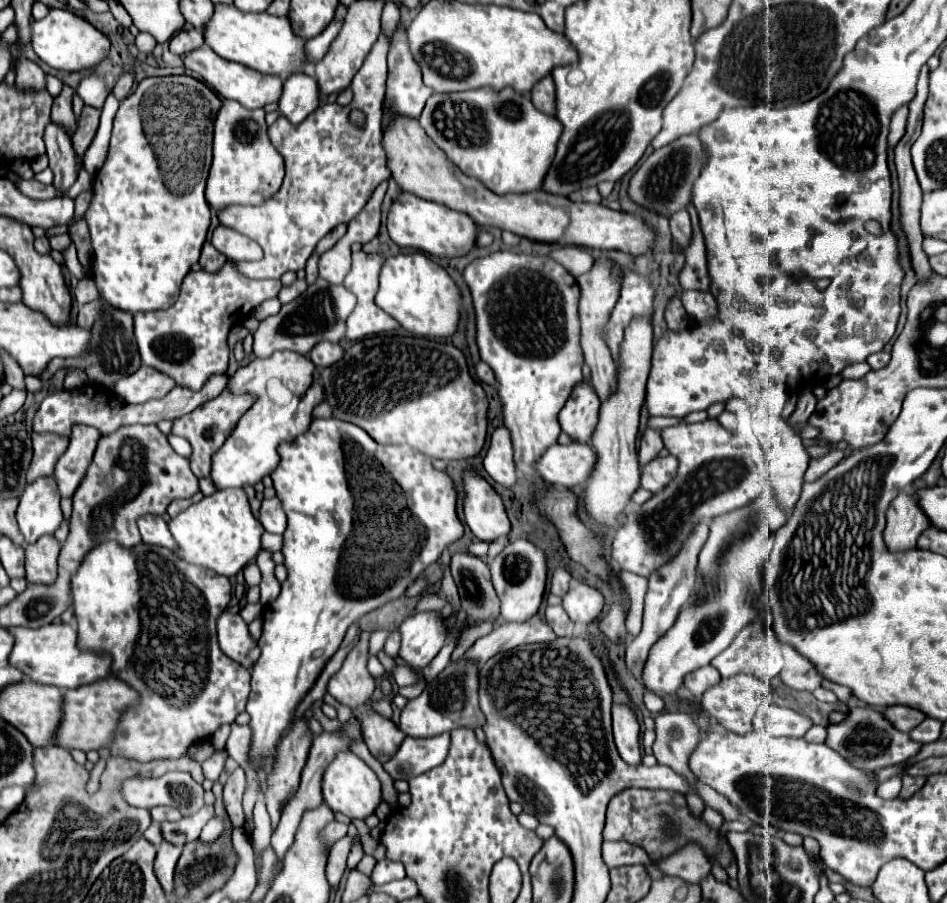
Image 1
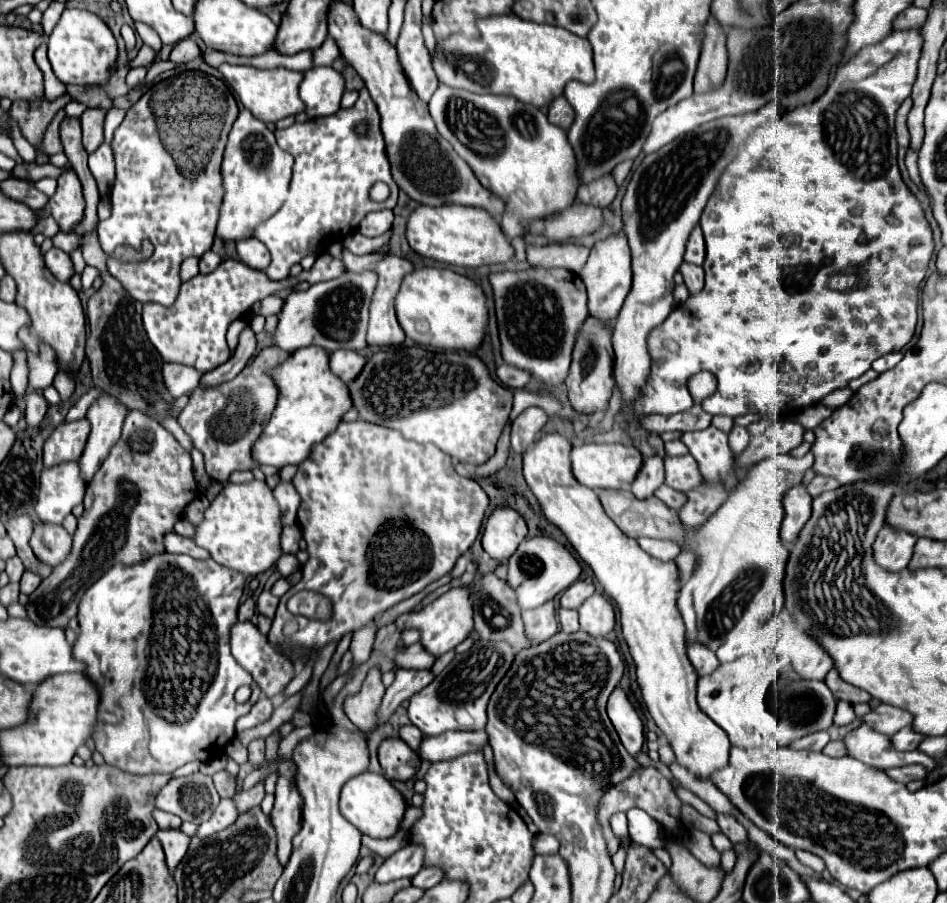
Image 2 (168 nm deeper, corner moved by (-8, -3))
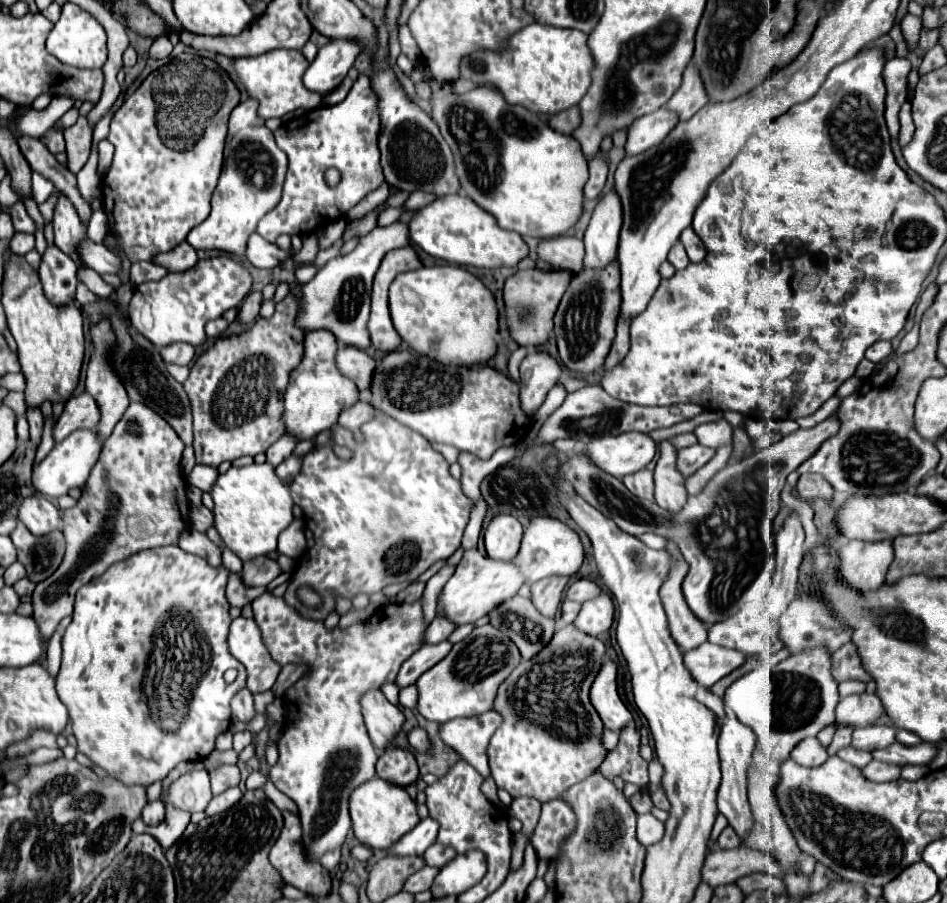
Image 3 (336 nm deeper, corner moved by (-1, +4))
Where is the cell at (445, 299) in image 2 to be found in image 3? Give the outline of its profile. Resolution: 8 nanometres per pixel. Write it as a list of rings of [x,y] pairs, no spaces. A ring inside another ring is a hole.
[[[431,266],[431,268],[419,268],[413,272],[399,274],[391,288],[389,288],[389,308],[391,318],[395,324],[395,330],[407,342],[411,350],[415,350],[421,356],[429,356],[435,362],[445,364],[463,364],[463,366],[475,366],[485,364],[489,358],[497,352],[495,336],[499,332],[499,310],[493,294],[489,288],[483,286],[483,282],[459,266]]]

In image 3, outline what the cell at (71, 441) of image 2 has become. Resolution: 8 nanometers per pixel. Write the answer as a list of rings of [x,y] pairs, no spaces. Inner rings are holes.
[[[83,392],[79,396],[73,396],[67,400],[61,418],[57,420],[57,426],[53,430],[55,442],[61,442],[65,436],[69,436],[73,430],[79,428],[95,428],[101,414],[97,410],[97,402],[91,394]]]

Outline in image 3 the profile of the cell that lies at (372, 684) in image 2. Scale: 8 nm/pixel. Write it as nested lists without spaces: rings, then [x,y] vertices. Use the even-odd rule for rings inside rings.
[[[379,690],[367,692],[361,698],[361,706],[369,736],[375,744],[375,750],[381,754],[385,752],[385,748],[391,746],[391,740],[401,732],[405,724],[405,716]]]

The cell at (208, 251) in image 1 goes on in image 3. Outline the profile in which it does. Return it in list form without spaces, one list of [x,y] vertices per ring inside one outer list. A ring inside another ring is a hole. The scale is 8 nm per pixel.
[[[181,242],[181,246],[175,246],[169,250],[169,254],[157,254],[157,258],[153,258],[153,264],[167,268],[167,272],[185,272],[195,266],[197,260],[199,258],[193,246],[189,246],[189,242]]]

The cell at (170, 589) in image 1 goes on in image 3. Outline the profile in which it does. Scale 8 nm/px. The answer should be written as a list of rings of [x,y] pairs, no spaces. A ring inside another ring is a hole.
[[[161,546],[161,548],[149,548],[141,550],[127,560],[121,560],[109,570],[105,570],[101,576],[93,578],[89,584],[85,584],[75,598],[75,612],[73,612],[73,622],[65,630],[63,636],[63,660],[61,660],[61,670],[57,674],[57,694],[61,702],[69,710],[69,718],[73,724],[73,734],[77,738],[77,750],[85,754],[95,766],[107,770],[109,776],[125,782],[125,786],[151,786],[157,780],[163,780],[179,762],[189,762],[189,760],[203,760],[215,750],[215,736],[225,732],[231,724],[231,708],[229,702],[235,696],[239,688],[245,686],[245,668],[229,654],[227,646],[227,634],[229,634],[229,602],[225,598],[225,586],[227,586],[227,576],[229,570],[219,566],[213,568],[207,564],[203,558],[189,554],[181,550],[179,546]],[[235,668],[239,672],[237,680],[233,684],[227,684],[223,680],[223,674]]]

